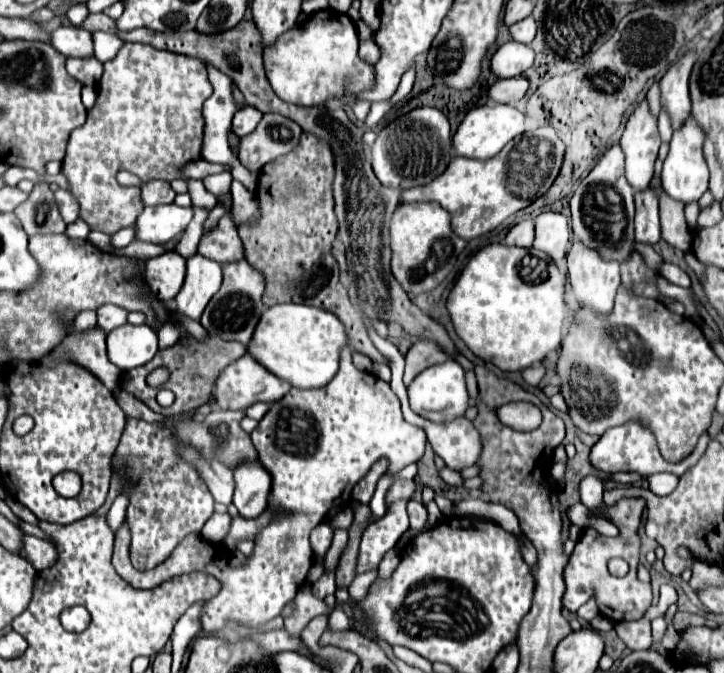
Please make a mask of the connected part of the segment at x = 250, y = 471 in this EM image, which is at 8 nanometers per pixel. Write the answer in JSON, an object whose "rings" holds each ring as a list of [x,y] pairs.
{"rings":[[[248,461],[248,463],[236,463],[230,467],[234,473],[234,505],[242,517],[258,517],[266,509],[266,495],[270,491],[270,475],[268,471],[258,463],[258,461]]]}

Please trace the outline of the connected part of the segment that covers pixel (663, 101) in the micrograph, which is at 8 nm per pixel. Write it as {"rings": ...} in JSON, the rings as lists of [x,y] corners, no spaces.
{"rings":[[[696,51],[686,53],[676,65],[672,65],[660,81],[660,105],[670,115],[672,129],[680,129],[690,115],[690,97],[688,97],[688,77],[694,65]]]}

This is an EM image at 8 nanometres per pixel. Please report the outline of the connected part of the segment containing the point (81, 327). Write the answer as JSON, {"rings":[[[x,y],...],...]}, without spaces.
{"rings":[[[84,311],[74,319],[74,333],[84,333],[88,329],[94,329],[96,323],[96,313],[94,311]]]}

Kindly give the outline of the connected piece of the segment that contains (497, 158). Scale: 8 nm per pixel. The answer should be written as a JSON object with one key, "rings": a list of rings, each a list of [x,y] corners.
{"rings":[[[510,141],[498,155],[494,155],[492,159],[486,159],[486,161],[454,157],[450,161],[450,167],[438,179],[434,179],[434,183],[428,183],[426,187],[402,191],[402,201],[404,203],[438,201],[446,211],[450,211],[454,233],[466,241],[480,237],[484,233],[490,233],[504,219],[508,219],[516,211],[530,205],[530,199],[520,199],[514,193],[510,193],[506,187],[506,175],[508,175],[506,163],[508,163],[508,153],[512,151],[514,145],[516,143]]]}

